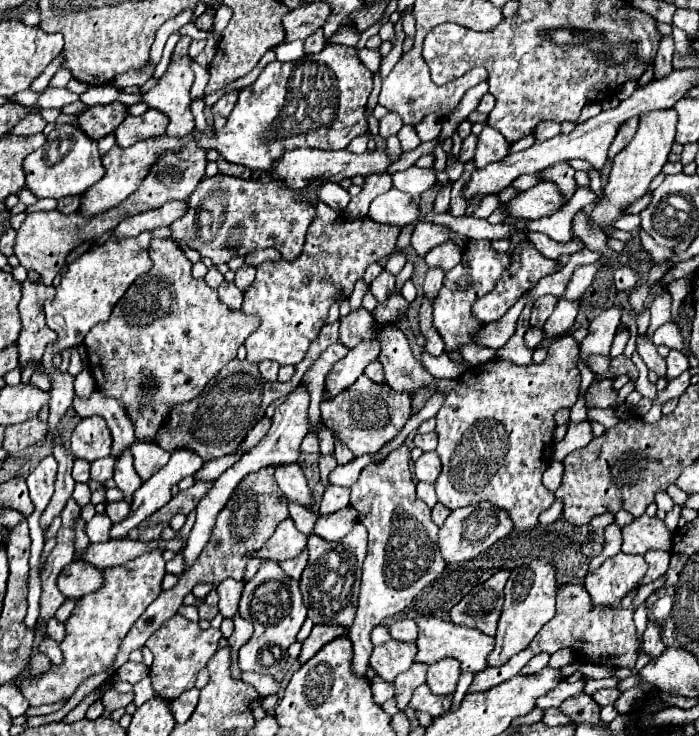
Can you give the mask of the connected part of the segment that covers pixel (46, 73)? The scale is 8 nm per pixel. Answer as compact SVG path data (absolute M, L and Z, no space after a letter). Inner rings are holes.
M59 55L56 59L54 59L42 72L42 74L34 80L31 90L35 92L42 92L45 90L54 74L61 68L61 64L63 61L63 56Z

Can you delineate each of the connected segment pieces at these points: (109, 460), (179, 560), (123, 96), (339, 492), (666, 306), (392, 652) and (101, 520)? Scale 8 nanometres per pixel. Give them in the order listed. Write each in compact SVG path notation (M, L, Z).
M106 456L106 458L100 458L96 462L92 462L92 468L90 468L90 478L104 484L106 480L110 480L114 476L114 458L112 456Z
M182 550L176 552L176 556L174 556L170 562L166 562L166 572L172 572L172 574L176 574L176 576L180 576L180 572L184 572L184 568L186 568L186 564L184 564L184 554L182 554Z
M111 84L102 86L91 86L85 93L80 95L80 100L88 107L97 104L109 104L114 101L122 102L127 106L139 103L142 101L143 94L127 94L124 91L119 92L118 89Z
M328 486L324 492L324 498L320 502L320 516L338 512L350 504L350 488L344 486Z
M668 292L660 294L660 296L650 304L652 322L650 322L648 332L646 332L648 338L652 338L652 334L654 334L654 330L656 330L658 326L662 326L662 324L666 324L666 322L672 320L672 318L670 318L670 306L672 306L672 296L670 296Z
M390 640L382 646L374 646L370 664L378 672L382 680L394 682L394 678L402 672L406 672L416 658L416 644L404 644Z
M96 514L88 522L88 538L92 542L108 542L110 540L110 528L112 528L110 518L106 514Z

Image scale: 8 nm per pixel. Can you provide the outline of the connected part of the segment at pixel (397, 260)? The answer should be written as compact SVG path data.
M396 252L394 256L390 256L390 258L388 258L388 262L386 262L384 270L386 270L386 272L390 272L390 274L394 274L394 276L398 276L398 274L402 272L404 264L406 264L406 258L404 258L404 254Z

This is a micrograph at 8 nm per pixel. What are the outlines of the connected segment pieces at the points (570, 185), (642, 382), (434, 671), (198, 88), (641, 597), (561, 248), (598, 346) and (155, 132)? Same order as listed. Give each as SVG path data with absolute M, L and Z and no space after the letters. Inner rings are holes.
M560 162L560 164L554 164L552 168L546 168L542 172L542 178L556 182L560 186L560 190L564 192L566 200L570 200L578 188L574 182L574 168L570 168L566 162Z
M638 352L632 354L632 362L636 364L636 368L638 368L638 372L640 372L640 376L638 376L638 380L636 380L636 392L642 394L644 398L654 400L654 396L656 396L656 386L648 380L648 368L646 368L646 364L640 360Z
M444 658L444 660L438 660L436 664L430 664L426 684L434 694L450 696L456 692L460 674L462 674L460 662L454 658Z
M196 60L190 62L194 74L196 74L196 80L194 80L194 86L192 86L192 98L198 98L204 94L204 88L206 88L206 82L208 82L208 70L200 68L200 64Z
M666 575L660 577L654 582L641 586L633 601L634 608L636 609L640 604L642 604L654 590L662 588L664 582L666 582Z
M522 232L522 238L528 238L532 240L532 244L546 256L546 258L558 258L562 254L572 254L572 252L578 252L582 250L582 244L580 242L566 242L566 244L558 244L554 240L550 240L546 234L538 234L538 232Z
M610 308L590 322L588 336L580 342L580 358L588 366L590 356L610 356L614 332L620 324L620 308Z
M150 108L142 116L128 116L114 132L116 144L120 148L128 148L140 140L148 140L154 136L162 136L168 126L168 116L160 110Z

